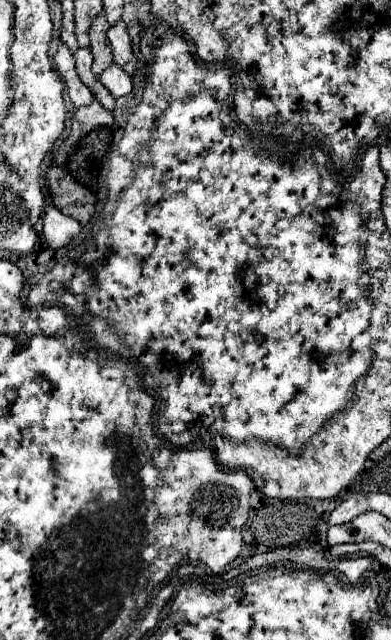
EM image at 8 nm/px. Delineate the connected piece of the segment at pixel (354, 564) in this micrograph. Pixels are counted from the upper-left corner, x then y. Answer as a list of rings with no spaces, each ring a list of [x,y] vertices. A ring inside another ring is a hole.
[[[363,557],[363,559],[337,559],[337,561],[331,561],[331,563],[333,563],[331,569],[341,571],[351,583],[359,581],[359,577],[369,569],[367,557]]]

